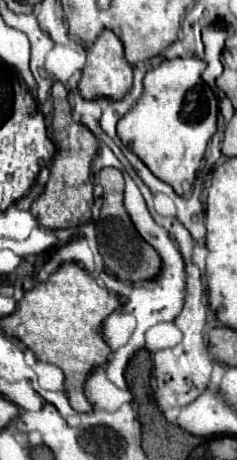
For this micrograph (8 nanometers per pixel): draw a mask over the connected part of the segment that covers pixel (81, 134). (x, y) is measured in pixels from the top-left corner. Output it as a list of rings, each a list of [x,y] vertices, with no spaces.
[[[55,81],[51,87],[53,97],[53,141],[57,145],[57,155],[51,163],[51,175],[45,185],[45,191],[31,205],[31,213],[37,217],[37,223],[47,229],[65,229],[79,223],[91,221],[93,207],[93,181],[91,181],[91,161],[97,153],[95,135],[83,125],[77,123],[71,115],[71,105],[67,99],[67,89],[63,83]]]

